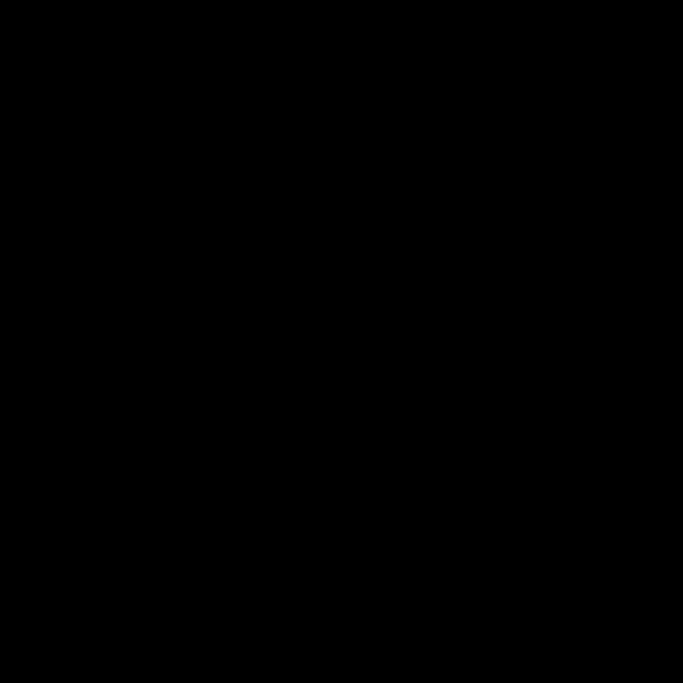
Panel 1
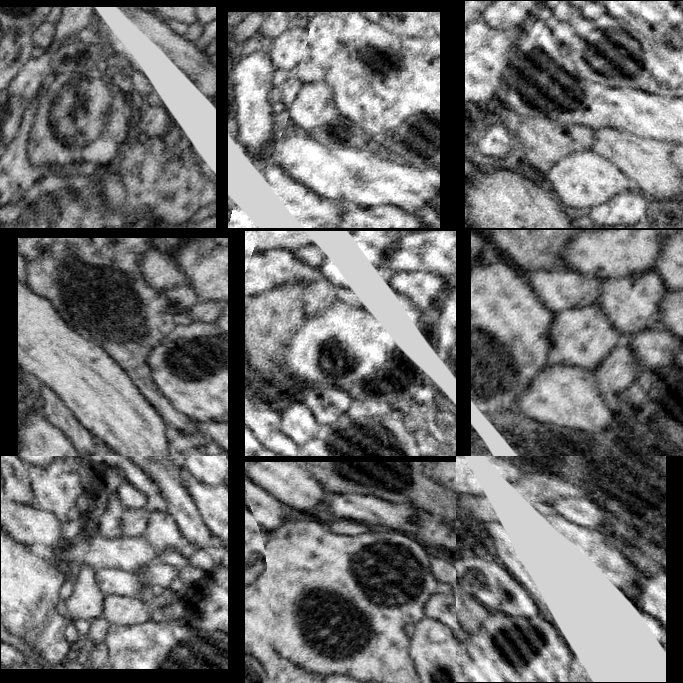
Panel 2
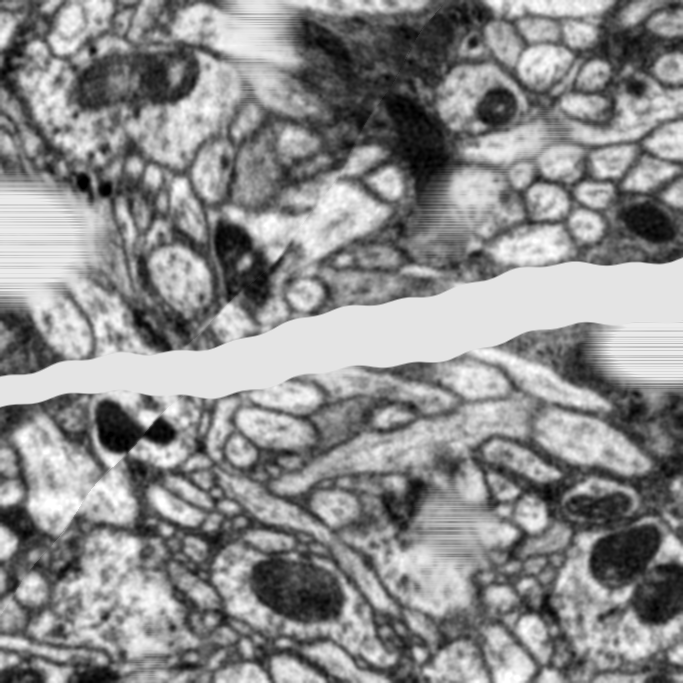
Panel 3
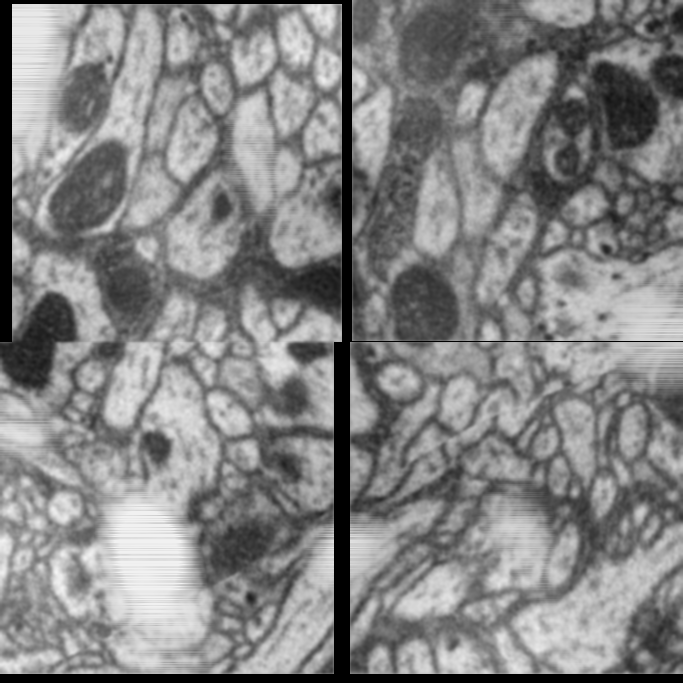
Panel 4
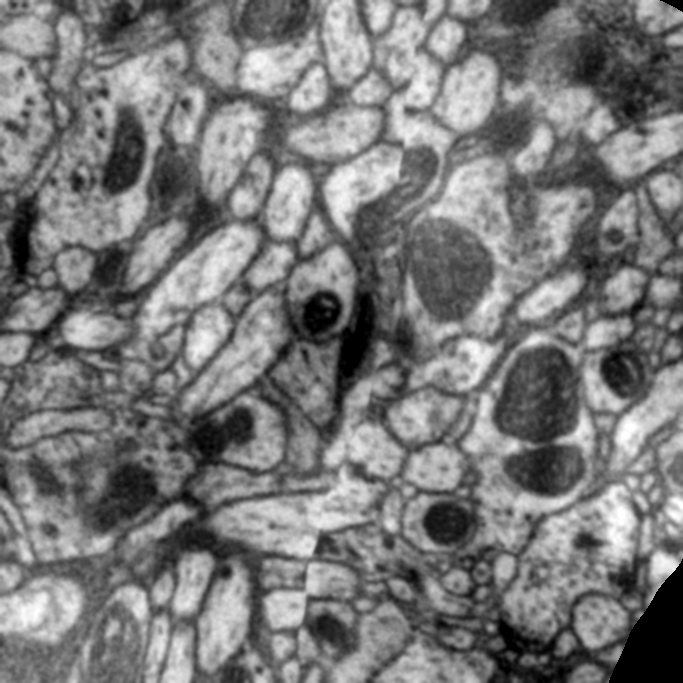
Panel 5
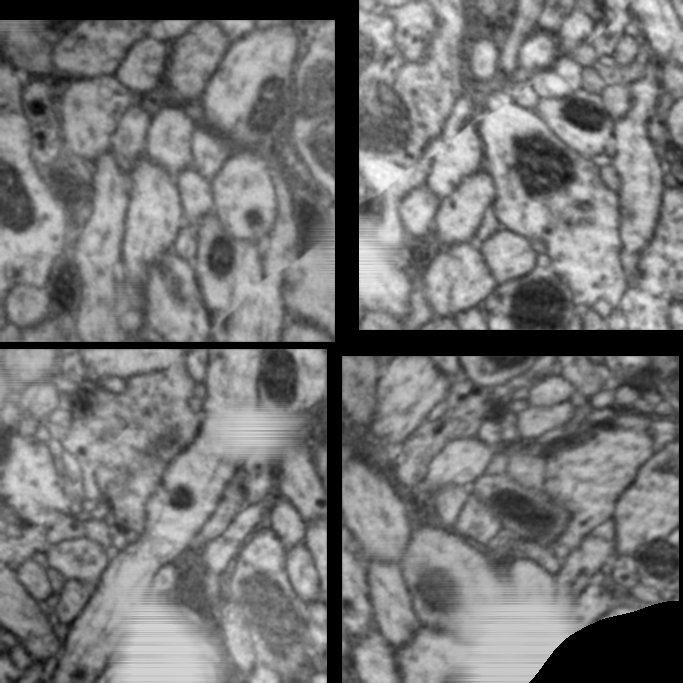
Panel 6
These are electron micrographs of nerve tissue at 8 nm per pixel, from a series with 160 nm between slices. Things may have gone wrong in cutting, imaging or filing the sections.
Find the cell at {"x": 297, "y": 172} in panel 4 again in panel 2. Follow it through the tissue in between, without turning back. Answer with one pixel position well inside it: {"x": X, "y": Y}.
{"x": 559, "y": 291}

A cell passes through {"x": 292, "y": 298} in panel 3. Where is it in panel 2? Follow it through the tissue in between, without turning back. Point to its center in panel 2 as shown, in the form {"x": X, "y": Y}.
{"x": 294, "y": 419}

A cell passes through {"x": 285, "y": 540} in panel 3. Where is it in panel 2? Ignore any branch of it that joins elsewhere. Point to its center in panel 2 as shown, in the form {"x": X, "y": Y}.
{"x": 123, "y": 612}

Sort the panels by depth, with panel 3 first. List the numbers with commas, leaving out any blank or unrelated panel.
3, 4, 2, 5, 6

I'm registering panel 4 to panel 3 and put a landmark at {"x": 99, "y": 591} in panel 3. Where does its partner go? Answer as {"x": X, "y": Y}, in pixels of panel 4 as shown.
{"x": 669, "y": 637}

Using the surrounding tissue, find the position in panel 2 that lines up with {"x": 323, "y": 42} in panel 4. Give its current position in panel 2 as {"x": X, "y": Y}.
{"x": 655, "y": 338}

